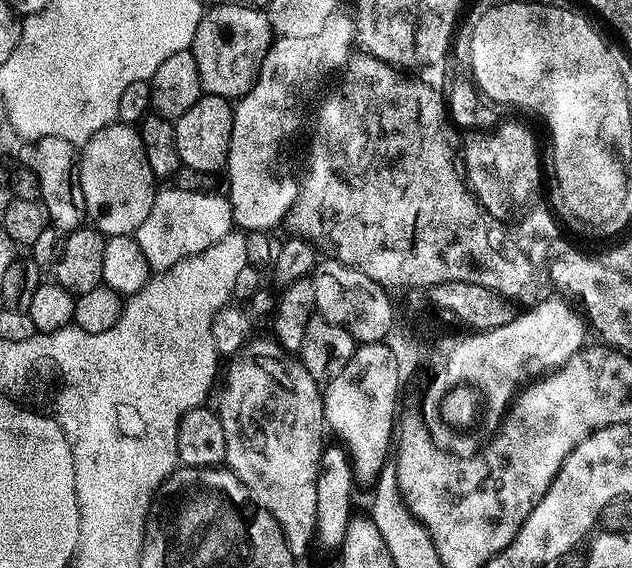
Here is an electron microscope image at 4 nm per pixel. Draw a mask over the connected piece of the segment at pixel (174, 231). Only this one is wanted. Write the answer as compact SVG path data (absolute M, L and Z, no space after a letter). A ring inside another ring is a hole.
M173 186L157 191L150 213L135 232L135 240L151 271L163 272L178 261L214 245L233 227L230 203L225 195L206 190L180 191Z

